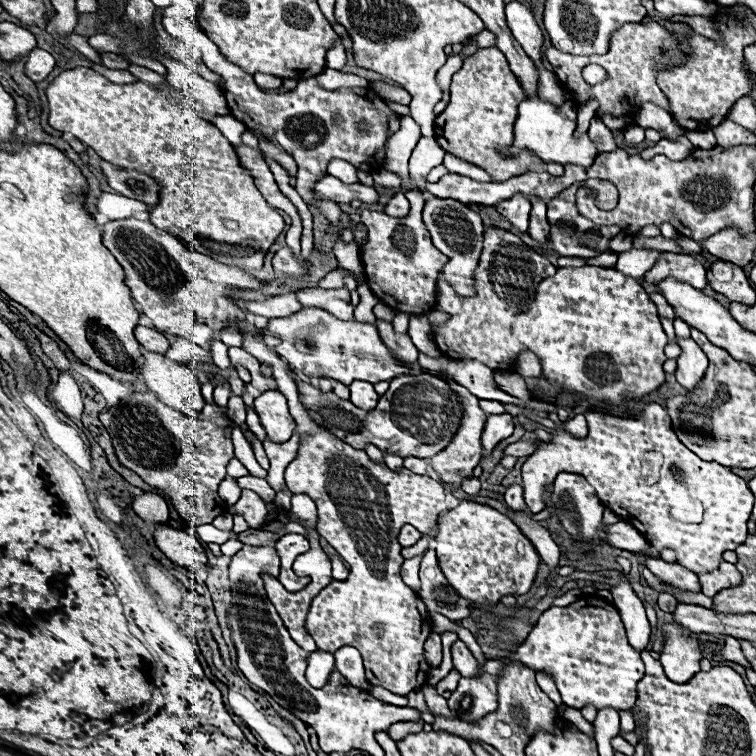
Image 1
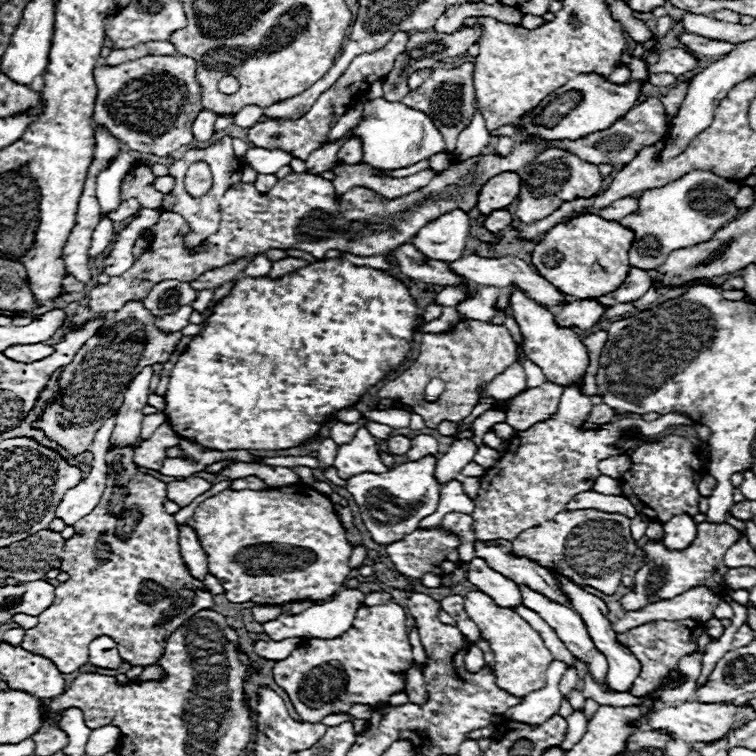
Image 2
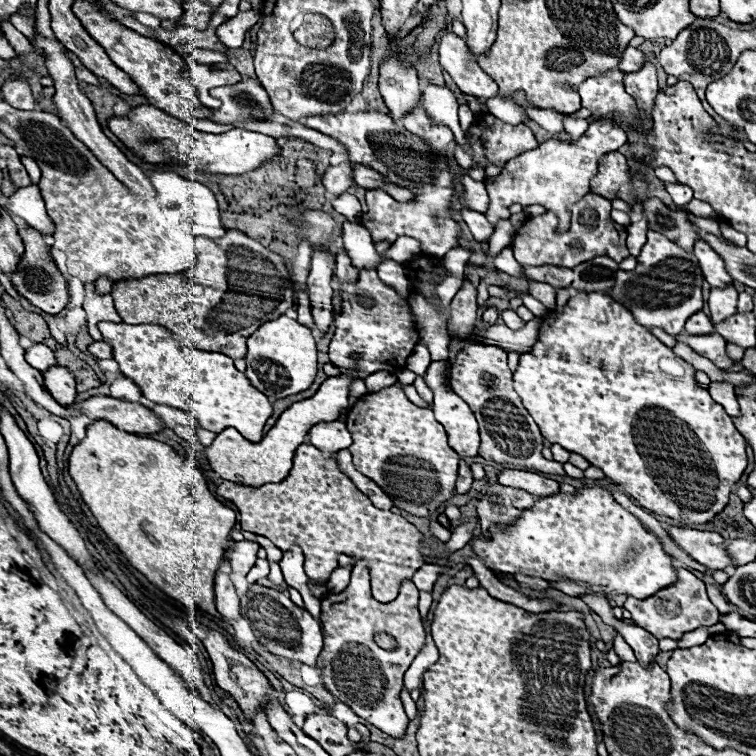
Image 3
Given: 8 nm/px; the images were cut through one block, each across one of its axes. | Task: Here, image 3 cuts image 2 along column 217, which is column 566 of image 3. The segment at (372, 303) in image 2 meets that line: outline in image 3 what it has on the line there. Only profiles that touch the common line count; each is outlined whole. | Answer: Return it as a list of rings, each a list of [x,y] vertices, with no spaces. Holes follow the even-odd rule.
[[[578,292],[576,296],[572,296],[568,300],[568,304],[564,306],[564,312],[560,316],[552,316],[552,312],[542,316],[542,328],[540,328],[538,342],[532,346],[532,350],[528,354],[520,356],[518,370],[514,372],[514,388],[520,394],[524,406],[532,414],[532,418],[536,420],[536,424],[540,426],[542,436],[550,444],[560,444],[568,452],[576,452],[576,454],[584,456],[592,466],[602,468],[606,478],[610,478],[614,484],[622,486],[624,494],[634,498],[642,508],[646,508],[654,514],[678,520],[682,524],[706,524],[708,520],[712,520],[712,516],[716,516],[716,512],[722,512],[726,508],[728,496],[730,496],[734,484],[740,480],[742,472],[748,466],[748,458],[746,458],[744,436],[734,428],[732,418],[724,412],[724,408],[710,398],[708,390],[700,388],[700,384],[694,378],[694,372],[696,370],[688,362],[680,360],[672,352],[672,348],[664,346],[658,338],[654,338],[648,328],[640,326],[634,320],[634,316],[622,304],[614,302],[608,294]]]

